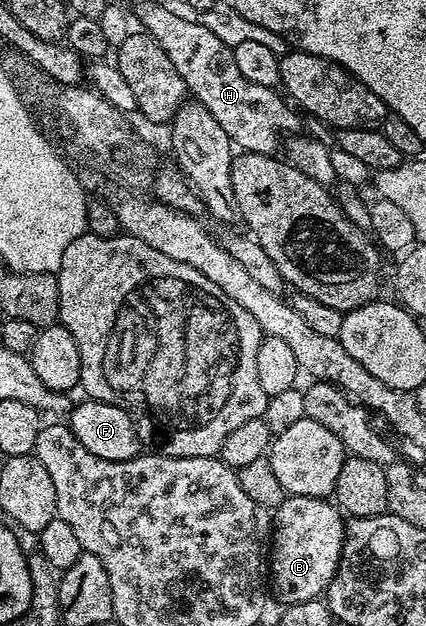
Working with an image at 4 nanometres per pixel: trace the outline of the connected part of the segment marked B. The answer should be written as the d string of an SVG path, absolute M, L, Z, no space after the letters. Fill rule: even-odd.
M286 496L274 510L271 535L274 549L269 563L274 567L273 587L280 604L287 606L320 598L339 570L346 539L346 522L339 509L327 499Z

